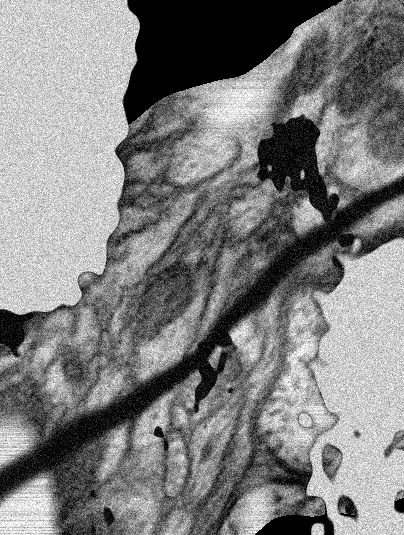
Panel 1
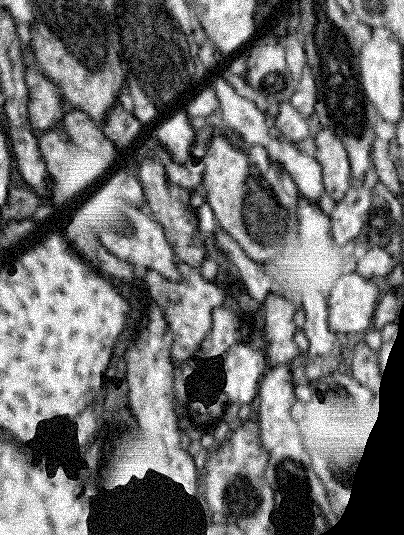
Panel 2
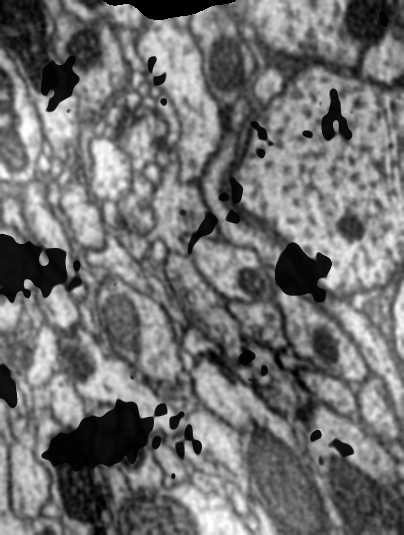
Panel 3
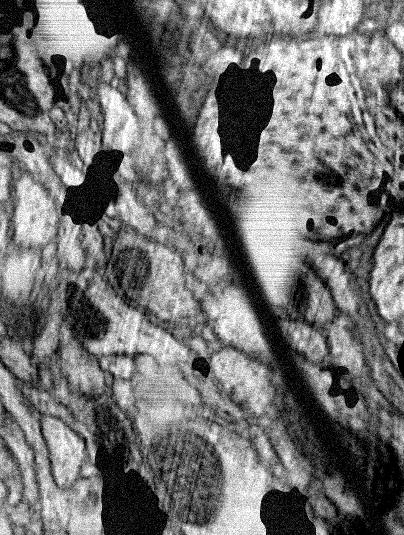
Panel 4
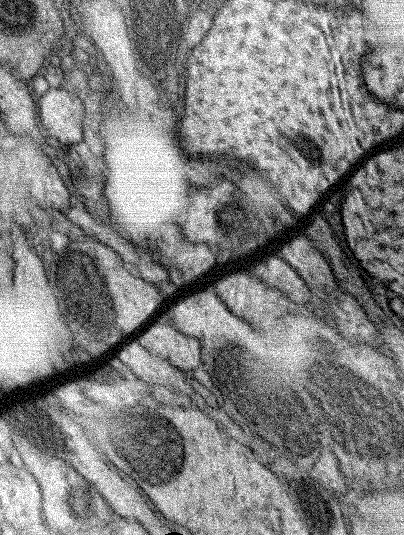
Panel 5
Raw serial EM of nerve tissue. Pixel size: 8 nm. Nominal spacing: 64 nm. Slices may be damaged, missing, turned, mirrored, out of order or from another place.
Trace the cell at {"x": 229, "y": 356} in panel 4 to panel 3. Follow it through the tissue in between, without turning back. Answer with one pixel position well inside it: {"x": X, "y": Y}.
{"x": 218, "y": 442}

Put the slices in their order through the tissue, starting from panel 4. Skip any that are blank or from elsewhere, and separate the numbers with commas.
4, 3, 2, 1, 5

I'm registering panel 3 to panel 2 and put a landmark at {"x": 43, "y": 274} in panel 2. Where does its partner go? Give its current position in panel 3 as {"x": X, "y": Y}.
{"x": 311, "y": 214}

